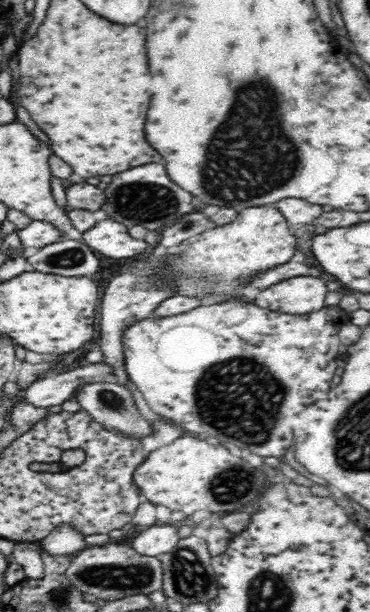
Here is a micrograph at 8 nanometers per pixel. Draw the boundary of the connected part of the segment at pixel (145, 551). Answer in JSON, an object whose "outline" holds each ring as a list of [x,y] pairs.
{"outline":[[[153,525],[143,530],[129,542],[129,545],[143,556],[159,556],[179,542],[178,528],[175,525]]]}

